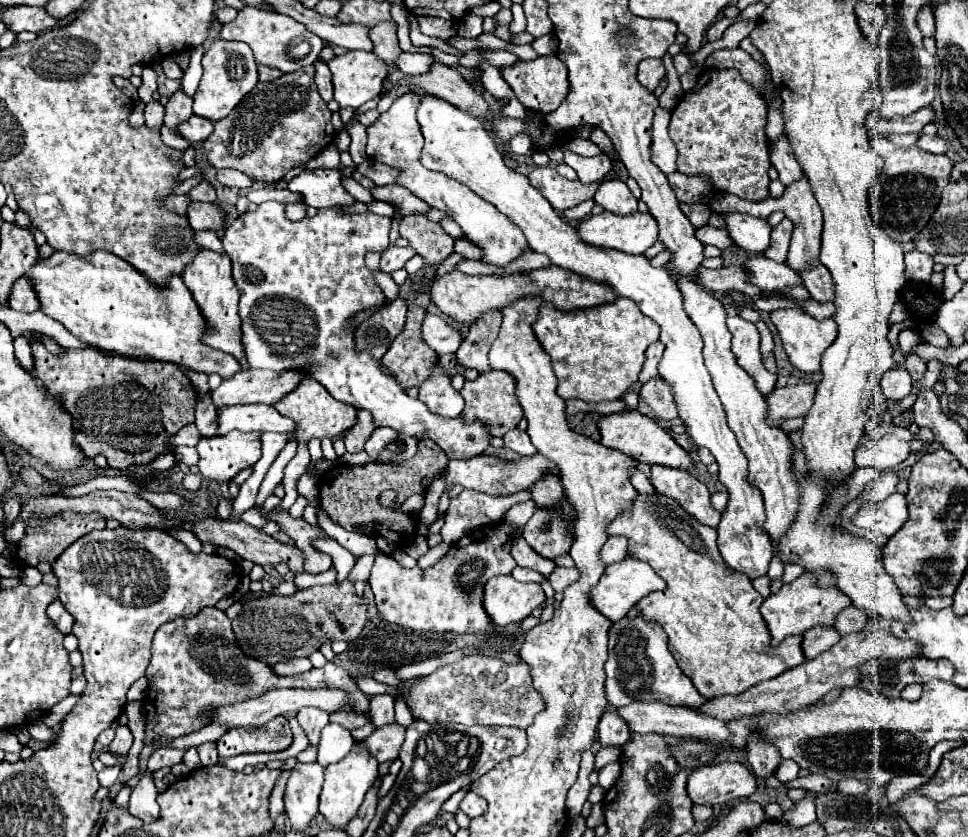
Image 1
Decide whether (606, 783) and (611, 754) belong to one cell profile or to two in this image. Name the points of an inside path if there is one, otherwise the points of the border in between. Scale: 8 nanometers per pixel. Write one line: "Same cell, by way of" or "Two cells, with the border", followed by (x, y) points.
Two cells, with the border (599, 772), (607, 763), (618, 762)

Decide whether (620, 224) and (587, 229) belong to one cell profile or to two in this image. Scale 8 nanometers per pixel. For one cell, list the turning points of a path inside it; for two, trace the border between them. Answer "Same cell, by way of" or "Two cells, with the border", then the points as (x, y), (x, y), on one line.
Same cell, by way of (607, 223)

